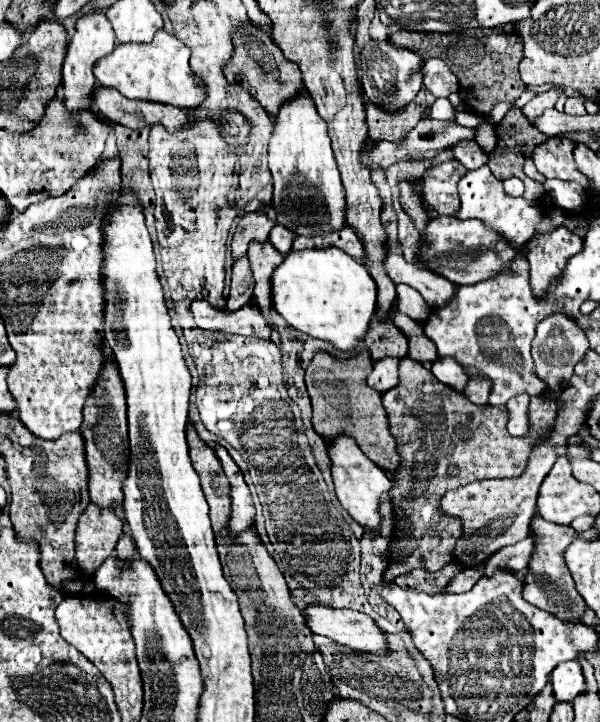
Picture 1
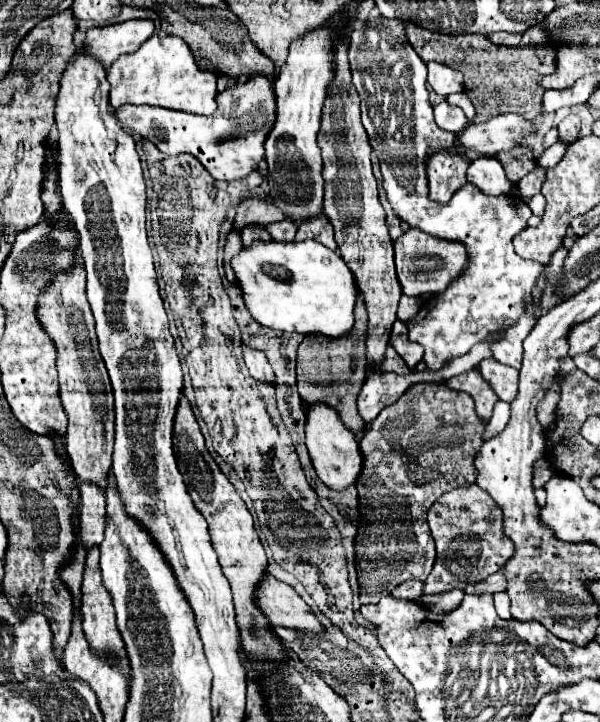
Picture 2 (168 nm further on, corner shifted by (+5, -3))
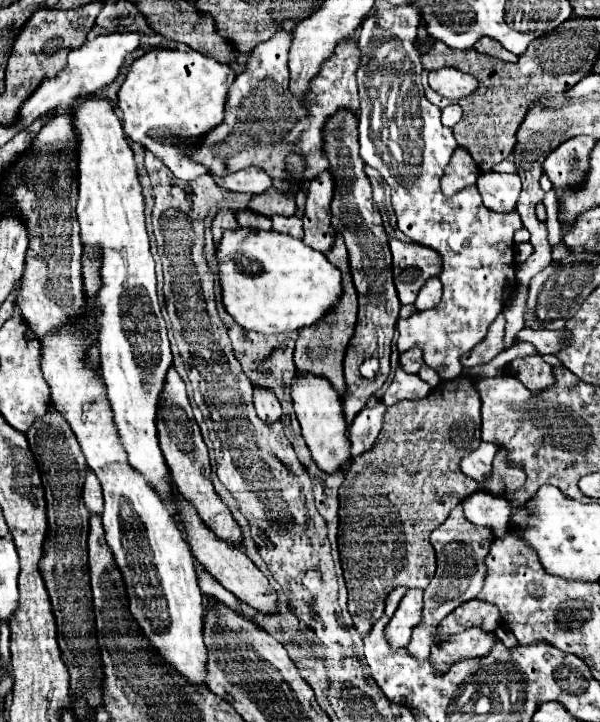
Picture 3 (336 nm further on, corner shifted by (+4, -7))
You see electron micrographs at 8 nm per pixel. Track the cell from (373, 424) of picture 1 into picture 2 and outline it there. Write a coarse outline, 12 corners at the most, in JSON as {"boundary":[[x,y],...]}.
{"boundary":[[362,295],[350,335],[298,347],[298,393],[324,403],[362,439],[356,397],[366,379]]}

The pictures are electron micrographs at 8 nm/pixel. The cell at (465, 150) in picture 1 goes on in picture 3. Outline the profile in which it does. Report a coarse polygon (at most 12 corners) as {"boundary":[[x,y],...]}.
{"boundary":[[481,173],[477,187],[487,209],[515,211],[519,175]]}

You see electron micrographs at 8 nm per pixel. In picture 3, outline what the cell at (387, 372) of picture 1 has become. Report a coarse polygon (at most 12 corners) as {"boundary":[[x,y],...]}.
{"boundary":[[369,403],[349,427],[351,459],[369,451],[387,407]]}

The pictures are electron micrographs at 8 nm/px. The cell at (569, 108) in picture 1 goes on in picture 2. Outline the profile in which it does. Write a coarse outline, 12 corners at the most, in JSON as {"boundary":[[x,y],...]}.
{"boundary":[[570,113],[558,125],[560,137],[568,143],[578,139],[580,117]]}

